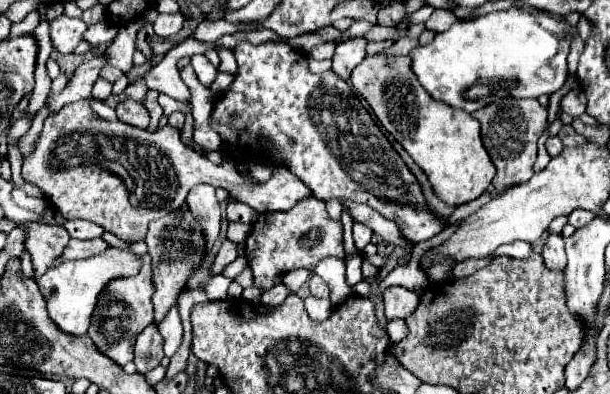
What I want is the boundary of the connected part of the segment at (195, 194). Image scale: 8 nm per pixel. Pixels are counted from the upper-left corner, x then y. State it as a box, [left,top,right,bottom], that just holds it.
[187,185,221,253]

